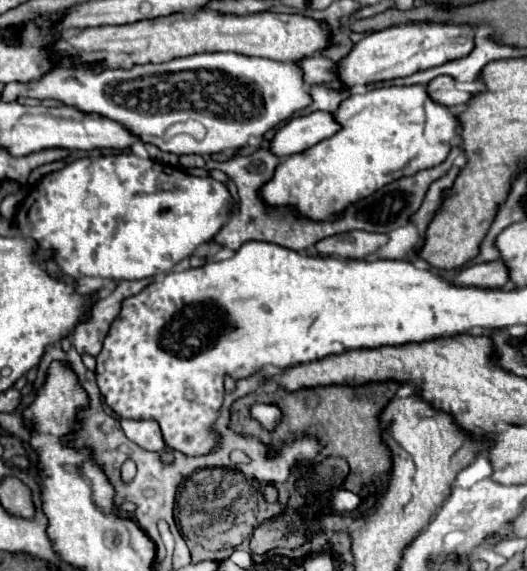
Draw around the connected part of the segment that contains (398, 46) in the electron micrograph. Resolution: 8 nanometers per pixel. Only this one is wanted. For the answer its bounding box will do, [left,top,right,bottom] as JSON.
[338,23,474,87]

